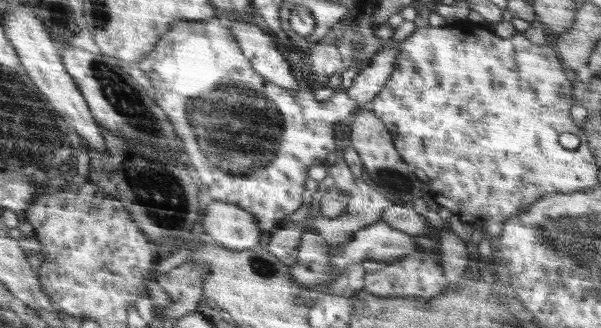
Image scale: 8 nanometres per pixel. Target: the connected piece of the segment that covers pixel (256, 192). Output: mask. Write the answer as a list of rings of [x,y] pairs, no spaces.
[[[225,16],[205,22],[177,22],[173,24],[173,30],[168,30],[165,38],[160,38],[157,46],[144,59],[132,66],[138,66],[149,76],[151,90],[155,90],[155,101],[169,122],[173,122],[177,138],[181,138],[185,146],[183,152],[197,172],[191,177],[198,181],[198,192],[240,206],[256,218],[259,228],[265,232],[281,230],[281,222],[285,222],[285,218],[293,219],[297,210],[303,206],[303,191],[307,188],[309,168],[323,165],[333,158],[333,154],[340,154],[335,140],[335,122],[345,121],[361,108],[356,100],[349,98],[342,90],[332,93],[330,99],[321,101],[313,93],[314,88],[289,90],[277,86],[253,70],[235,36]]]

